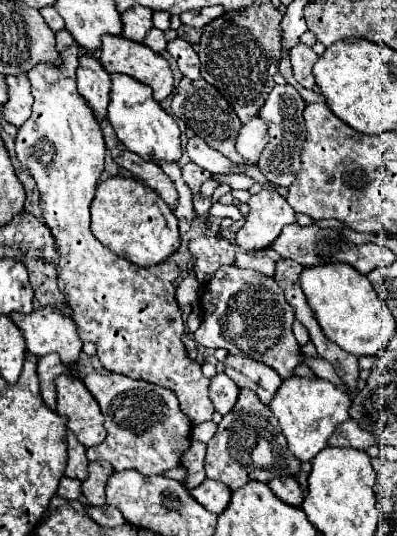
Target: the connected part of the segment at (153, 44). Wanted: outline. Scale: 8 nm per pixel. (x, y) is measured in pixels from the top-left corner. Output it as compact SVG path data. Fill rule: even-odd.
M154 28L154 30L150 30L152 34L144 40L144 44L146 46L150 46L154 52L164 52L166 50L166 46L168 46L168 42L166 42L166 38L164 38L164 32L162 30L158 30L158 28Z

